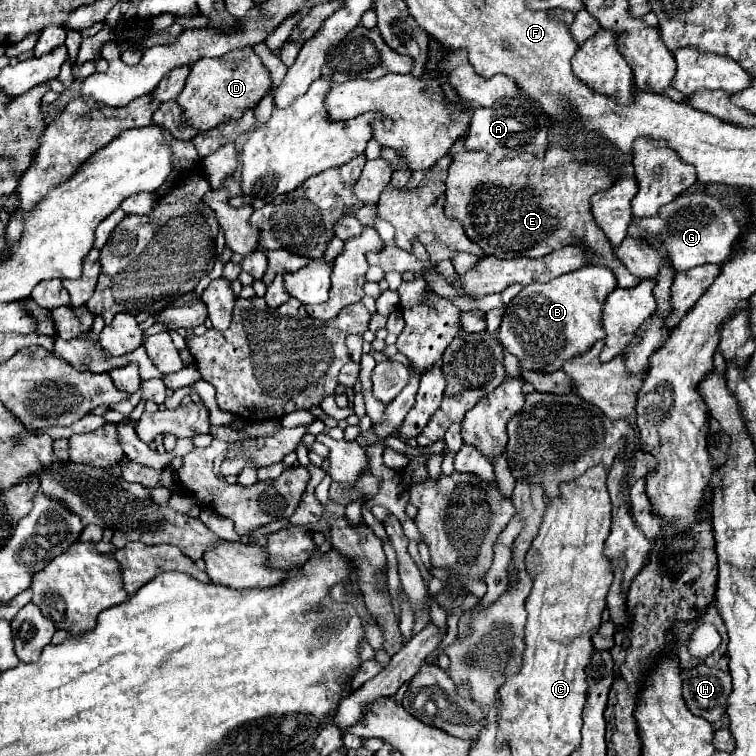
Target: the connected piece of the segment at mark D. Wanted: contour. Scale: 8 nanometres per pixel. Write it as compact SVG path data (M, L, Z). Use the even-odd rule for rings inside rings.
M246 47L246 57L234 59L232 53L222 57L198 59L188 75L184 91L178 95L178 105L184 109L184 123L200 131L208 131L226 119L236 119L244 109L258 103L270 89L270 73L262 65L252 47Z

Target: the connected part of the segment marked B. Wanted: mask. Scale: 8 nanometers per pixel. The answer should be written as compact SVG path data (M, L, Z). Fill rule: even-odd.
M586 265L542 285L532 283L506 305L498 339L512 355L520 359L524 369L560 369L566 359L576 357L592 343L606 337L600 327L600 313L602 301L614 291L614 287L614 273L598 265Z

